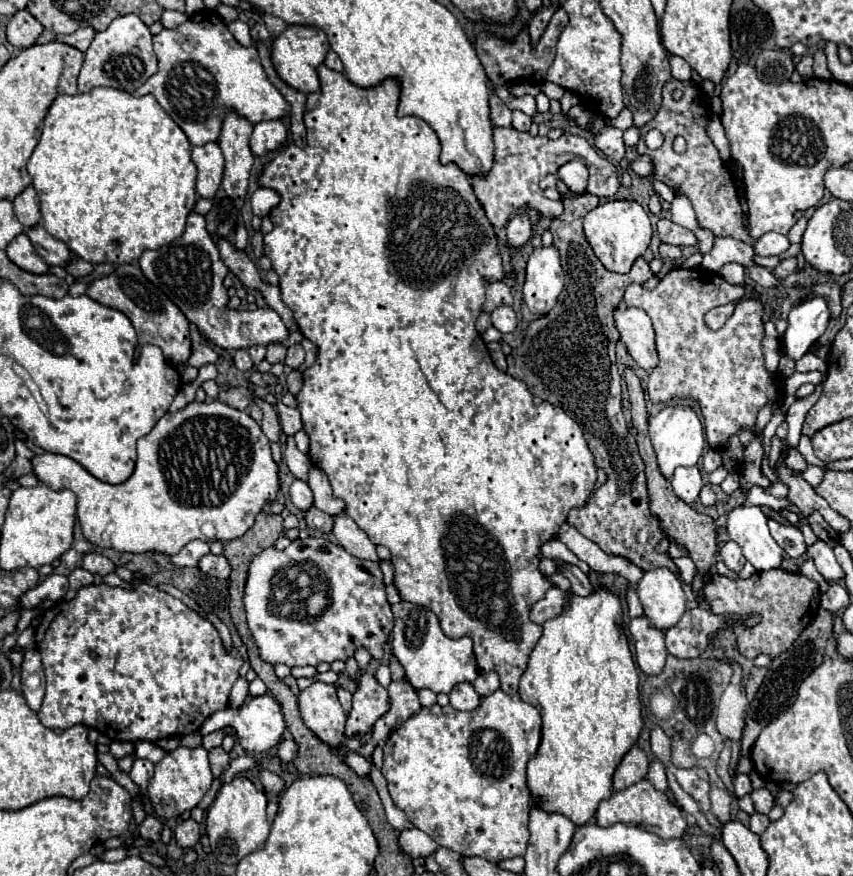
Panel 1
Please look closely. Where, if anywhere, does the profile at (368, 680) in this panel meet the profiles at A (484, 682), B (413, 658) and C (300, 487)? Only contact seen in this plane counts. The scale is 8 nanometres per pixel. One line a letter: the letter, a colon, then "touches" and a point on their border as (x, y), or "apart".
A: apart
B: apart
C: apart

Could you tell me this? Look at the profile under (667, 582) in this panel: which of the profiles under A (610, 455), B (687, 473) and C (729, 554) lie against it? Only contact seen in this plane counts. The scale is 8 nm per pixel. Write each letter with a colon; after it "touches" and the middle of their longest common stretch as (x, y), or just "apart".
A: touches (663, 566)
B: apart
C: apart

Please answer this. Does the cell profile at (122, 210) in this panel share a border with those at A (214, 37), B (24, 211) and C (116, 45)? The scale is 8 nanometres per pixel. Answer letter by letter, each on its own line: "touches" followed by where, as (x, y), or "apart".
A: touches (167, 114)
B: touches (38, 201)
C: touches (107, 86)

